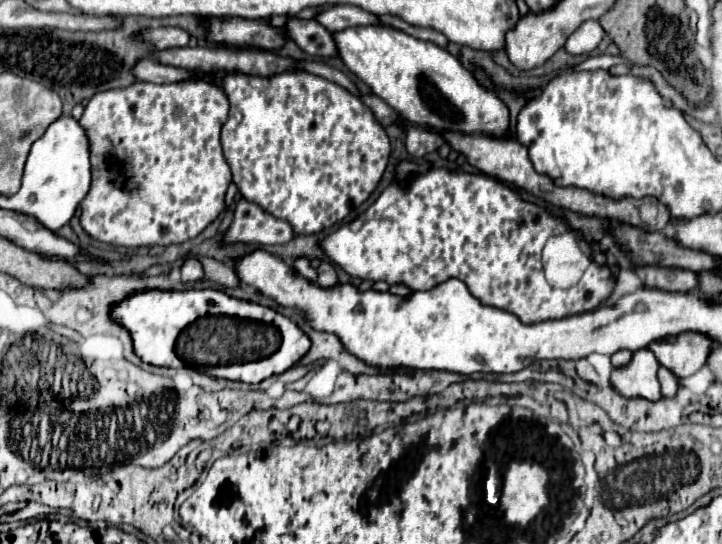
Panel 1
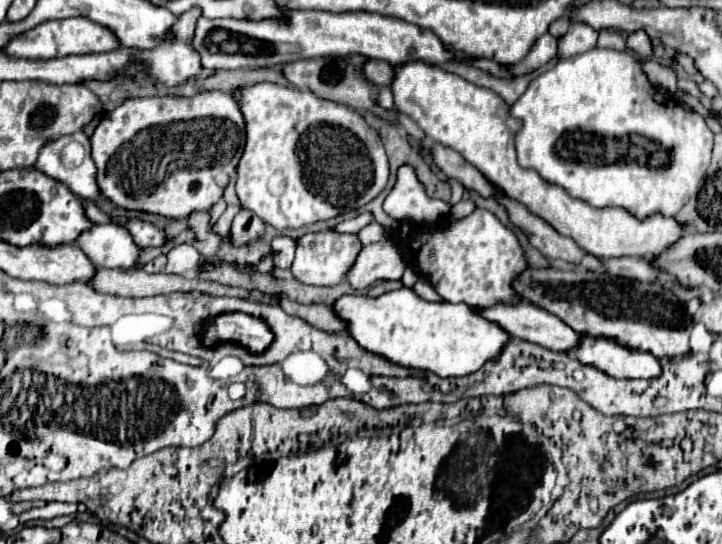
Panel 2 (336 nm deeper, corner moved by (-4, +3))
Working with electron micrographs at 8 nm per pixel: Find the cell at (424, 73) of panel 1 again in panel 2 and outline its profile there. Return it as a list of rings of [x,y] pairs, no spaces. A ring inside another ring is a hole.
[[[406,61],[394,65],[390,91],[394,95],[394,107],[412,117],[428,139],[458,151],[510,199],[526,205],[528,211],[542,217],[560,235],[572,237],[586,253],[600,259],[660,255],[684,235],[694,233],[690,223],[680,223],[674,217],[664,217],[662,213],[636,219],[630,211],[620,207],[596,209],[586,201],[572,199],[562,187],[544,181],[534,169],[520,167],[516,155],[516,133],[520,131],[522,121],[510,117],[510,105],[492,89],[478,87],[464,77],[426,61]]]

